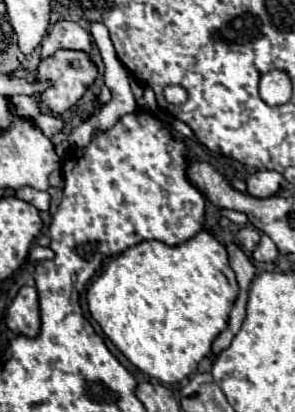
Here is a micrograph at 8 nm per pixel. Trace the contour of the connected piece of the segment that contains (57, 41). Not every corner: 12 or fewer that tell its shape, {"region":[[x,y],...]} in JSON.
{"region":[[57,21],[41,43],[41,59],[59,49],[91,55],[89,33],[73,21]]}

